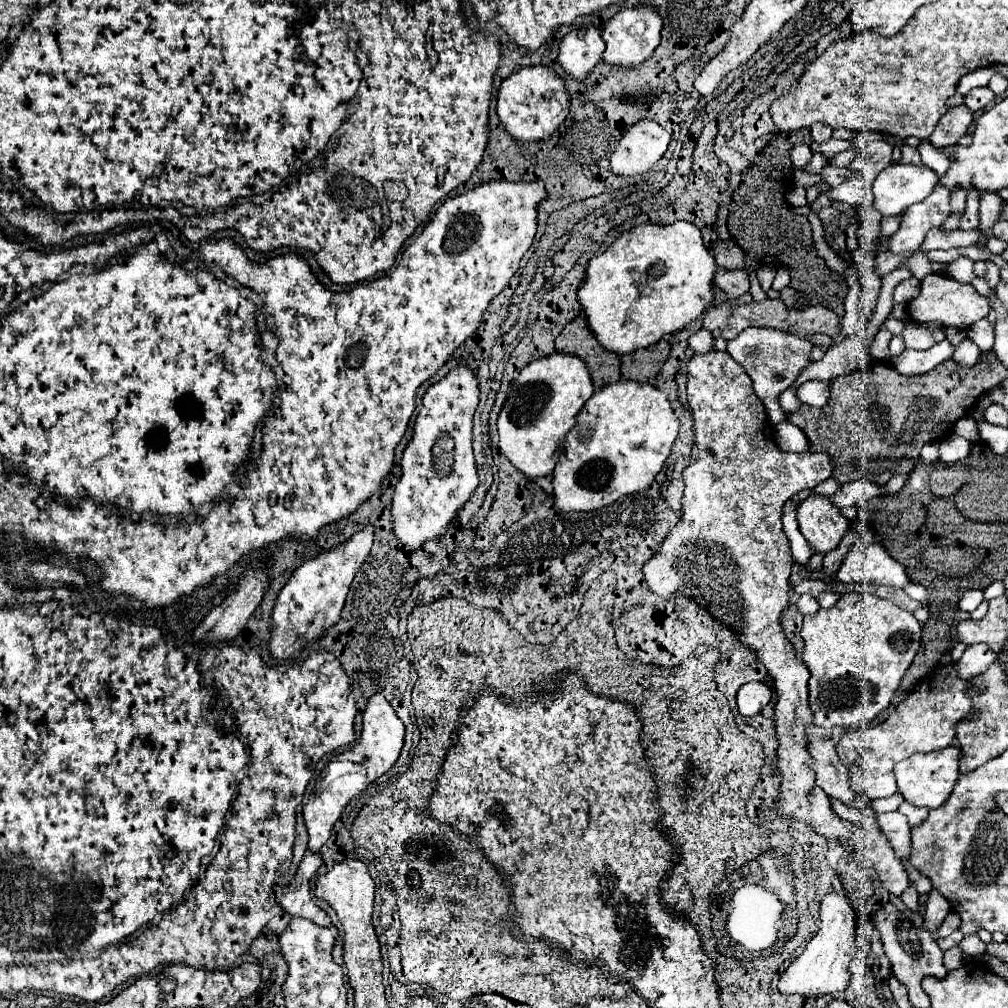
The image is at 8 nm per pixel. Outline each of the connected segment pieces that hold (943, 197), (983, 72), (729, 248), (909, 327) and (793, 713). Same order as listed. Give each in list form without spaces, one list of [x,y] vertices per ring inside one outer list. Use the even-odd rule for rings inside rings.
[[[937,181],[929,197],[925,197],[921,203],[915,203],[903,213],[899,231],[889,239],[889,251],[915,251],[923,243],[929,229],[941,225],[947,219],[949,211],[949,193]]]
[[[983,67],[983,69],[975,69],[971,71],[969,75],[965,75],[959,85],[957,85],[957,93],[965,95],[967,91],[971,91],[973,87],[981,87],[981,85],[987,85],[989,83],[989,77],[995,75],[995,67]]]
[[[719,239],[713,247],[713,255],[715,255],[715,261],[719,267],[725,267],[729,271],[733,269],[743,269],[745,263],[745,255],[743,251],[739,249],[739,245],[733,241],[733,239]]]
[[[887,319],[883,323],[885,329],[889,329],[891,333],[903,337],[905,347],[909,349],[931,349],[935,343],[941,343],[945,339],[945,327],[937,321],[927,321],[927,323],[917,323],[917,321],[897,321],[897,319]]]
[[[711,351],[711,353],[695,353],[689,363],[687,363],[687,403],[689,403],[689,411],[693,415],[693,437],[695,437],[695,445],[693,445],[693,457],[687,465],[687,469],[683,471],[683,481],[687,483],[685,491],[683,491],[683,505],[681,505],[681,521],[669,531],[669,535],[663,539],[663,543],[659,543],[659,549],[657,553],[641,567],[643,571],[643,577],[647,581],[647,589],[651,593],[655,593],[657,597],[669,601],[669,599],[679,599],[679,597],[685,597],[685,599],[693,599],[697,601],[697,605],[701,605],[705,611],[709,611],[715,619],[719,619],[727,629],[733,629],[737,639],[747,647],[751,649],[753,653],[757,653],[757,661],[761,665],[765,665],[769,677],[773,679],[773,689],[777,693],[777,701],[773,703],[773,725],[775,725],[775,739],[779,741],[779,747],[777,747],[777,771],[781,773],[781,785],[779,785],[779,799],[775,801],[775,815],[777,817],[783,817],[783,819],[793,819],[793,821],[801,821],[805,825],[809,825],[809,829],[813,829],[815,833],[819,833],[821,837],[825,839],[837,839],[837,843],[851,853],[853,845],[851,845],[851,833],[853,833],[853,825],[839,819],[833,809],[831,809],[831,801],[829,797],[823,793],[823,789],[819,789],[815,785],[815,775],[809,767],[811,763],[811,755],[807,753],[807,737],[805,737],[805,729],[813,723],[813,715],[811,715],[811,709],[809,709],[809,695],[807,695],[807,681],[809,681],[809,669],[797,661],[797,651],[793,647],[793,643],[785,637],[783,633],[783,627],[781,627],[781,613],[783,609],[787,607],[787,599],[789,599],[789,575],[795,567],[795,559],[791,557],[791,551],[789,551],[789,541],[783,533],[783,525],[781,525],[781,515],[783,515],[783,505],[799,491],[803,489],[813,489],[815,485],[819,485],[821,481],[825,481],[827,477],[831,477],[833,473],[833,461],[827,453],[811,453],[811,451],[805,451],[805,453],[787,453],[787,451],[781,451],[775,443],[775,431],[773,431],[773,425],[771,421],[767,421],[767,411],[765,411],[765,405],[759,401],[759,397],[755,395],[753,391],[753,381],[751,377],[745,373],[745,369],[733,361],[733,357],[729,353],[719,353],[719,351]]]

